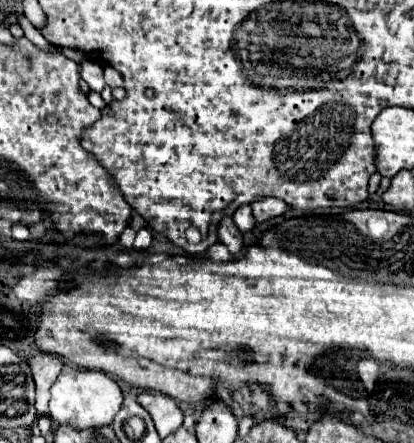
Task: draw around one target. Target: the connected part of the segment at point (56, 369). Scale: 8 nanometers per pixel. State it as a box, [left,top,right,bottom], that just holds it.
[28,354,62,414]

